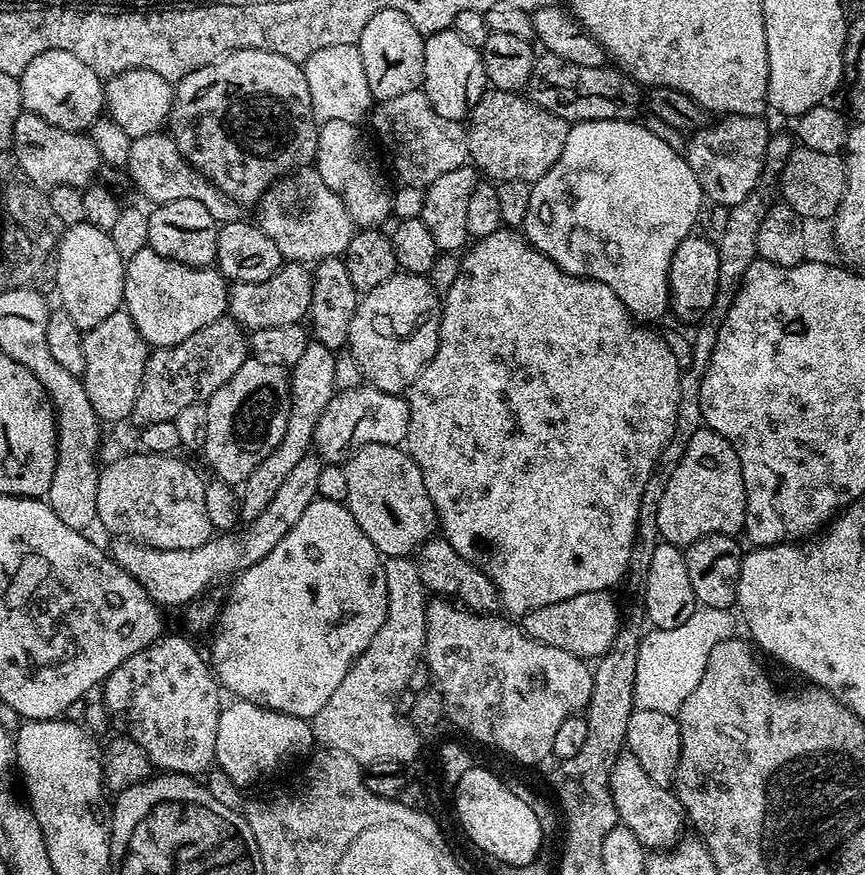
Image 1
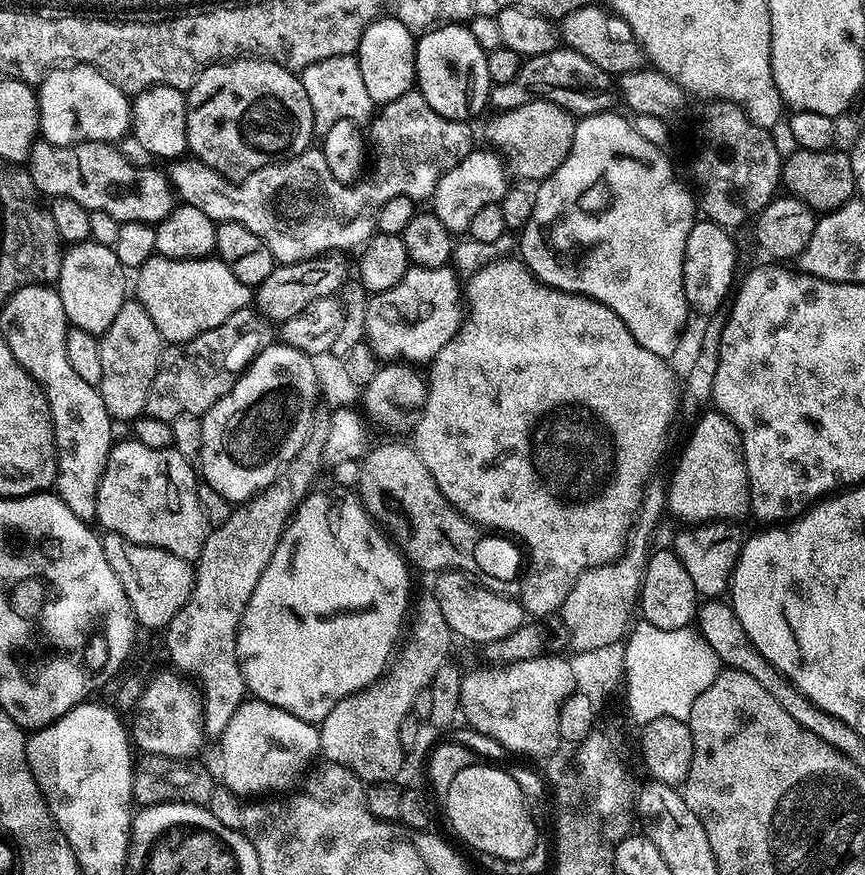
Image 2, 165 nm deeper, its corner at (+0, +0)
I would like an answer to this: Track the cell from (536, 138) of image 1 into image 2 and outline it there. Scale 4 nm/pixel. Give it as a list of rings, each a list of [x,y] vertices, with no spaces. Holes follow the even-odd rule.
[[[531,100],[517,108],[505,108],[496,116],[488,128],[491,147],[504,157],[520,180],[544,180],[554,174],[566,154],[570,154],[577,117],[568,109],[549,100]]]

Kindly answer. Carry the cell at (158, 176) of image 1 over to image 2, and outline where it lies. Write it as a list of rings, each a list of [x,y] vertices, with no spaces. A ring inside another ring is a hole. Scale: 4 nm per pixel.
[[[419,90],[402,94],[402,98],[394,98],[394,102],[383,105],[375,113],[371,121],[372,140],[376,143],[376,173],[369,180],[357,179],[345,182],[330,174],[330,166],[326,166],[326,158],[319,147],[307,148],[302,154],[289,156],[279,162],[264,162],[245,180],[235,184],[227,180],[220,172],[211,168],[211,163],[200,158],[181,158],[167,169],[166,175],[179,199],[190,206],[198,206],[202,214],[222,224],[244,224],[246,230],[258,234],[266,246],[270,246],[270,254],[277,265],[293,264],[322,256],[326,252],[337,250],[359,249],[374,234],[376,211],[382,202],[390,202],[390,198],[409,196],[417,202],[427,201],[440,181],[440,175],[448,171],[473,151],[472,132],[463,120],[442,118],[426,98],[422,98]]]

